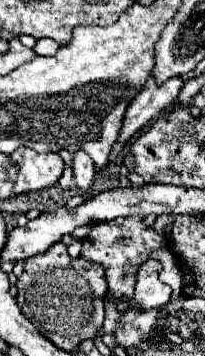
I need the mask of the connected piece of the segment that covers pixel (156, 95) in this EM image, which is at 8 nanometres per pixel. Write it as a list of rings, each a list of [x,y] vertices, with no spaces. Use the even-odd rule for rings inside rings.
[[[174,76],[174,80],[168,80],[166,84],[162,84],[162,88],[158,88],[158,84],[154,84],[154,80],[148,78],[144,88],[134,96],[134,100],[130,100],[124,120],[122,120],[122,130],[120,130],[116,142],[124,144],[142,126],[146,126],[154,116],[158,116],[164,108],[172,106],[182,84],[184,82]]]

